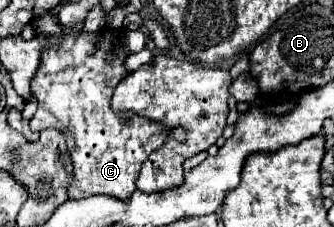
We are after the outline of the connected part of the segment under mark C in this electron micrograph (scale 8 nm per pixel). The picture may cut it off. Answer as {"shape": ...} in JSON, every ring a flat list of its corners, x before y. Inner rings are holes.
{"shape":[[109,28,83,36,51,36,51,44,43,52,41,68,31,84,39,106,29,126,37,132,55,128,65,134,67,154,73,162,73,182,69,186,69,198,73,200,107,194,127,202,135,192,135,180,143,162,165,142,165,126,135,114,129,114,129,122,123,124,109,106,113,88,127,76,127,70,121,68,127,52,119,44,121,32]]}

